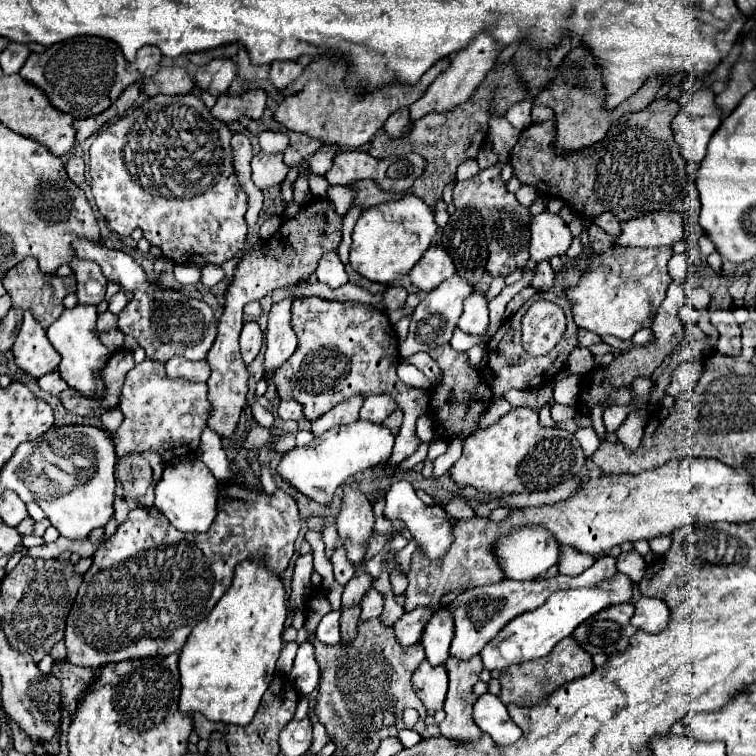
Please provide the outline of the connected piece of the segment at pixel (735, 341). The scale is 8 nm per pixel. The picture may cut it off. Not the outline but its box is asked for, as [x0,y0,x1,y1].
[717,335,741,357]

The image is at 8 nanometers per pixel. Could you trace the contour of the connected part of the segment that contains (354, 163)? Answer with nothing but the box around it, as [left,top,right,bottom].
[325,149,379,185]

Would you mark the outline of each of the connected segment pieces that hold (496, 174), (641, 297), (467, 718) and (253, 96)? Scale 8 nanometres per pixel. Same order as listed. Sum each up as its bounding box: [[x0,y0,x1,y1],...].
[[453,155,529,275],[565,245,671,339],[439,655,483,743],[211,89,267,123]]

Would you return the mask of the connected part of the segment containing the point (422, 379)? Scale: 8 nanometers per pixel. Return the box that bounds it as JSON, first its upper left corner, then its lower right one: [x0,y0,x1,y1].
[397,361,431,389]

